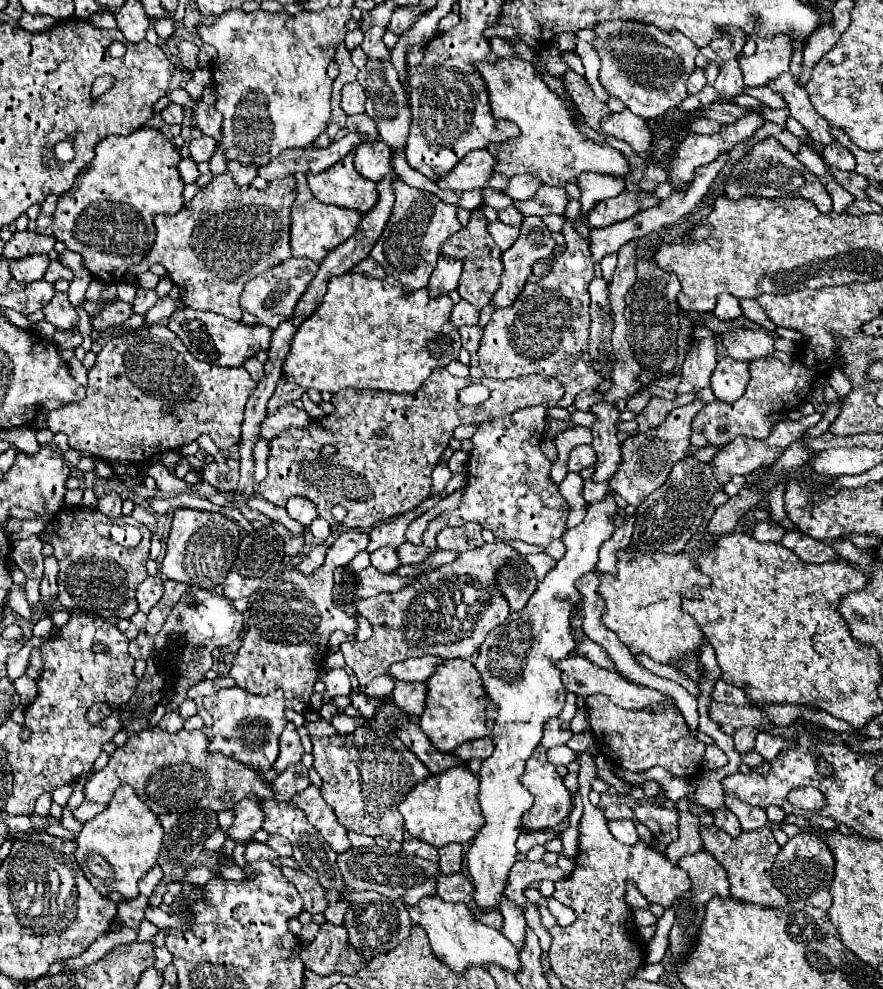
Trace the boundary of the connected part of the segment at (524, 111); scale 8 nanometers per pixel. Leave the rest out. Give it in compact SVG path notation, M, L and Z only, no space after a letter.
M510 57L498 59L496 63L476 63L474 65L488 89L490 109L496 119L506 119L518 125L520 135L500 145L490 145L488 151L500 155L496 171L508 177L534 173L546 185L564 187L566 181L576 181L576 175L584 171L612 171L612 175L626 175L628 161L626 157L612 149L592 143L572 127L572 101L564 103L548 89L548 85L536 75L532 63Z

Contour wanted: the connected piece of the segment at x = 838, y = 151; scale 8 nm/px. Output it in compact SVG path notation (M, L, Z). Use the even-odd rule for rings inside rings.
M832 141L826 149L824 149L824 161L826 163L830 163L834 169L840 169L840 171L854 171L854 157L852 157L852 153L846 149L846 147L842 147L840 143L836 143L836 141Z

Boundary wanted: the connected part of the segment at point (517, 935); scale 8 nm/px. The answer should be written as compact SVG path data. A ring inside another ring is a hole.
M506 897L500 899L500 913L502 913L502 919L504 919L500 933L508 941L512 941L512 945L520 953L524 949L524 929L526 929L524 913L516 911L516 907L512 907L512 903L508 903Z

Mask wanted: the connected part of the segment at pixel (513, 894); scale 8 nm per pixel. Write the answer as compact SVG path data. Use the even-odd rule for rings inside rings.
M516 861L512 871L510 871L510 879L508 879L508 889L504 891L504 895L518 907L518 909L526 909L526 901L524 901L524 889L534 883L534 881L542 881L542 879L550 879L550 881L560 881L564 879L566 873L558 867L558 865L546 865L544 861L534 863L534 861Z

